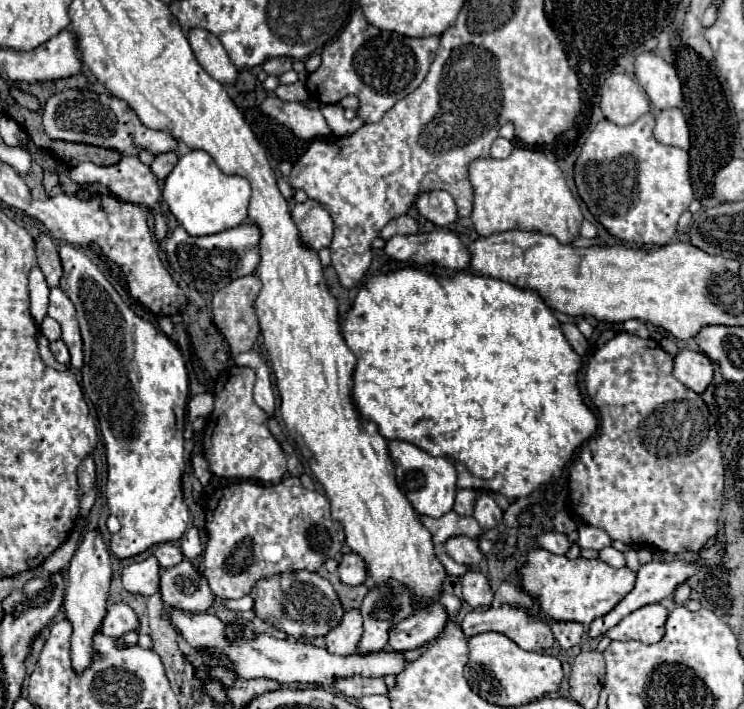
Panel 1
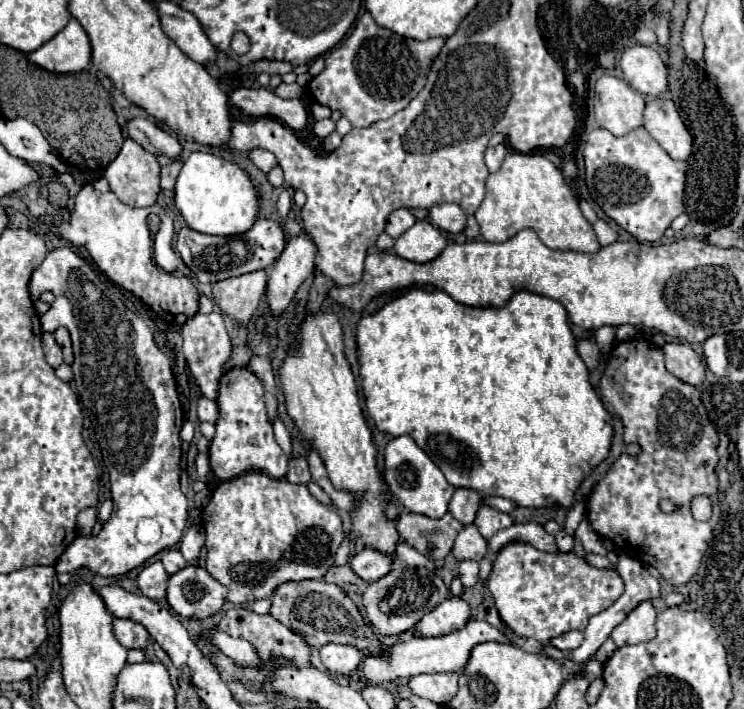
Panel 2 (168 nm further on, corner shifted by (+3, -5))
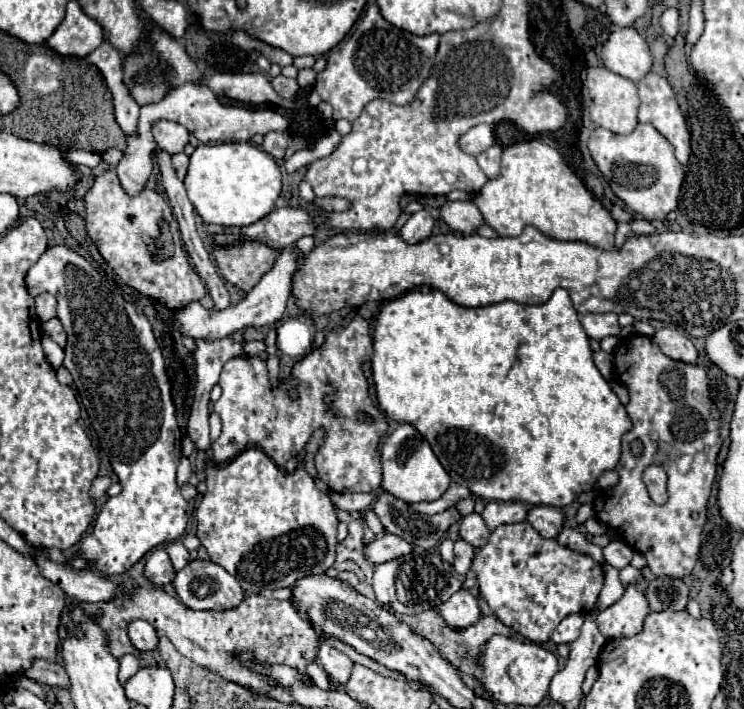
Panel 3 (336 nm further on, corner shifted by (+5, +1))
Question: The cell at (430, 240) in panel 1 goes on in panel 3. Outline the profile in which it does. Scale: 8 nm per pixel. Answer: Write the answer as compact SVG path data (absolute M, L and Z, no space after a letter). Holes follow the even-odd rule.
M420 210L420 212L414 212L410 214L408 222L402 226L400 230L400 236L410 242L410 244L416 244L424 238L428 238L432 234L432 228L434 228L434 220L432 216L428 214L428 210Z

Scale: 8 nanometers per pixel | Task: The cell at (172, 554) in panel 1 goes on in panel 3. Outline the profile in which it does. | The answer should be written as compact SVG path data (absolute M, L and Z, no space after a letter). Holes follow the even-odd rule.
M180 540L172 542L166 548L166 552L168 552L168 556L170 556L170 560L172 560L172 564L174 564L176 570L182 570L188 564L188 560L190 560L190 554L188 554L188 550L184 548L184 544Z

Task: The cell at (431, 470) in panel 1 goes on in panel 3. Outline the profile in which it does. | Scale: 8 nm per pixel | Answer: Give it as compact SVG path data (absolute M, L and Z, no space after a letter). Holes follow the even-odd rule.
M400 424L392 434L388 434L380 448L380 454L382 454L382 472L384 472L382 488L408 504L436 500L450 486L448 472L432 452L426 438L420 440L420 434L412 424Z

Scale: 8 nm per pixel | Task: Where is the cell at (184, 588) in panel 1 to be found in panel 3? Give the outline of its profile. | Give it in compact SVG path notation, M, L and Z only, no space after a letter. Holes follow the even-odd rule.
M192 560L188 562L174 578L174 588L180 600L192 608L192 610L226 610L238 606L244 598L242 586L238 586L238 580L228 574L222 566L210 562L210 560Z

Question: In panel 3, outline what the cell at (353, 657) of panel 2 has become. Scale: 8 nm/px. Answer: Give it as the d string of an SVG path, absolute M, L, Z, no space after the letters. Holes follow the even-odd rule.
M322 644L318 650L318 662L322 664L322 668L326 670L326 674L334 684L344 686L348 682L352 672L352 660L346 654L334 650L328 644Z

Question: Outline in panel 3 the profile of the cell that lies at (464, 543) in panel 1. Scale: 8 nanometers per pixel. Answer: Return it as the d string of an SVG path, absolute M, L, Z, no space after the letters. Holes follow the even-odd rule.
M468 514L462 518L460 522L460 538L470 542L474 548L482 548L488 542L490 530L488 526L482 522L480 514Z

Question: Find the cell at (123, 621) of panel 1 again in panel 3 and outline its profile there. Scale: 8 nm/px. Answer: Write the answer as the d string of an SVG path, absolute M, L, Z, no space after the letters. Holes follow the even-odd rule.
M134 620L128 626L128 636L132 644L142 652L152 652L158 646L158 634L146 620Z

